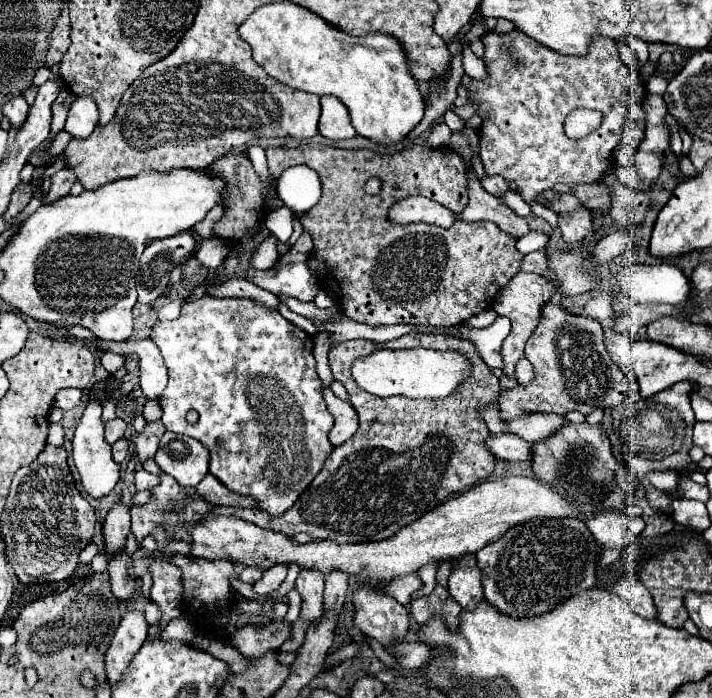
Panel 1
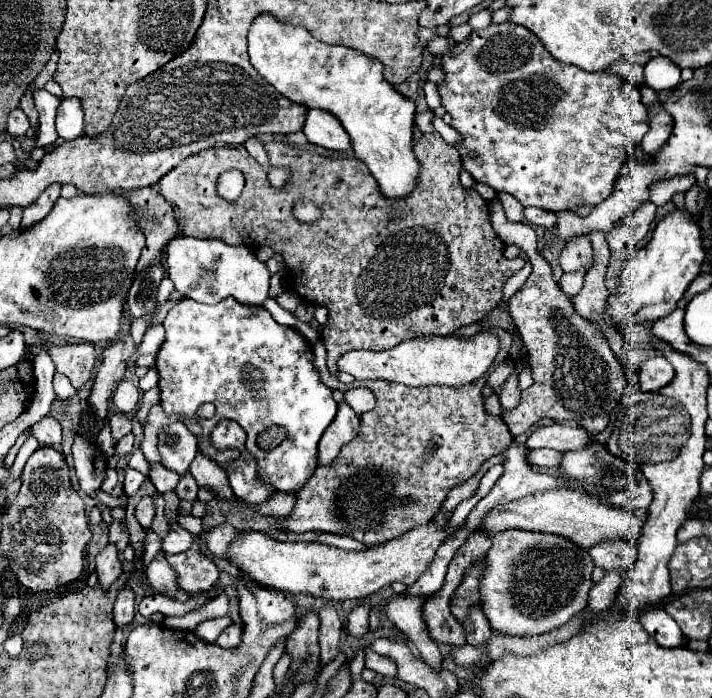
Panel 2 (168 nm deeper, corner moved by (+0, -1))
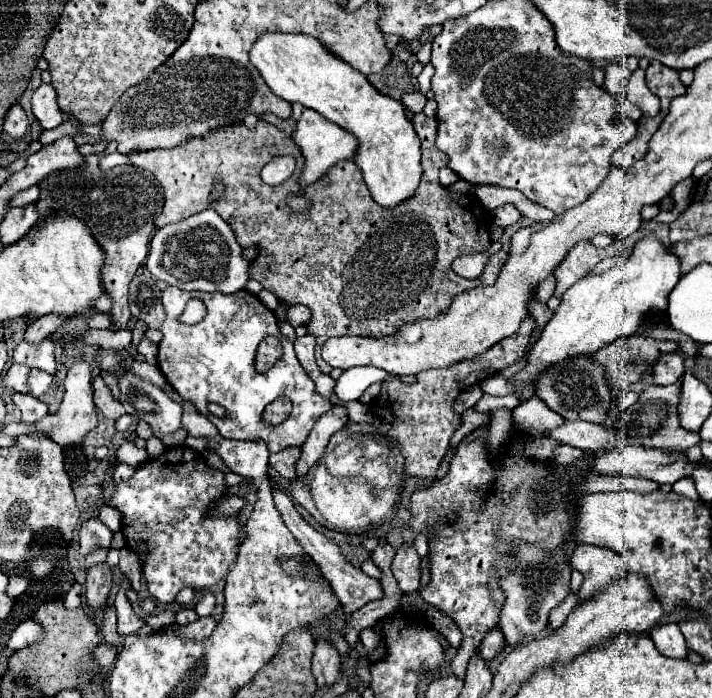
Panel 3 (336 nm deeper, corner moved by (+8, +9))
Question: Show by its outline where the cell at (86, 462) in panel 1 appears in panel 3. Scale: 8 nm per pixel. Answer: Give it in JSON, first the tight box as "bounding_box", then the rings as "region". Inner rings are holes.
{"bounding_box":[78,517,112,555],"region":[[[92,517],[86,523],[82,523],[78,535],[80,535],[80,553],[84,555],[94,551],[96,547],[110,547],[112,541],[112,531],[102,521],[98,521],[98,517]]]}

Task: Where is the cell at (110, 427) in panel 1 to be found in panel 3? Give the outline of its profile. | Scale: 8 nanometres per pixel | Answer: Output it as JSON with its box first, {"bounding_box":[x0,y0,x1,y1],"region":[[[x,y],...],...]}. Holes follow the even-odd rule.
{"bounding_box":[92,377,126,421],"region":[[[96,377],[92,385],[94,385],[94,403],[96,403],[96,407],[104,413],[104,417],[116,421],[118,417],[122,417],[122,415],[126,413],[124,407],[122,407],[122,403],[112,397],[112,393],[110,393],[110,389],[104,385],[102,377]]]}

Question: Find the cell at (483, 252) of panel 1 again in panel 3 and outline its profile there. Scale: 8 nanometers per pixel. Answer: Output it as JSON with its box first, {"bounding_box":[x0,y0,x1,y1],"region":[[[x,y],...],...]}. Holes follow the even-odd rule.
{"bounding_box":[128,113,508,373],"region":[[[418,113],[418,115],[414,115],[412,123],[414,123],[414,129],[422,141],[424,175],[422,175],[422,181],[420,181],[420,187],[416,189],[416,193],[392,209],[380,207],[372,199],[372,195],[362,179],[360,167],[354,161],[344,159],[344,161],[338,161],[336,165],[332,165],[330,171],[324,177],[320,177],[316,183],[302,189],[306,193],[306,197],[312,201],[312,209],[304,215],[290,213],[284,199],[290,193],[300,193],[300,187],[302,187],[300,175],[302,175],[304,165],[306,165],[306,159],[304,159],[300,147],[292,141],[292,137],[288,133],[284,133],[282,129],[278,129],[276,125],[270,125],[266,121],[258,121],[258,125],[254,129],[246,129],[244,125],[228,125],[224,129],[212,131],[206,137],[198,137],[194,141],[184,141],[176,149],[154,149],[148,153],[132,153],[132,157],[128,157],[128,159],[136,167],[152,171],[156,175],[158,183],[164,187],[166,203],[164,203],[162,213],[154,221],[154,225],[158,229],[168,225],[168,223],[182,221],[182,219],[196,215],[198,211],[204,211],[206,207],[210,207],[212,205],[212,201],[210,201],[212,181],[214,181],[214,177],[222,177],[222,181],[226,185],[226,195],[220,199],[218,205],[214,205],[214,209],[232,227],[236,241],[242,247],[248,247],[248,245],[258,247],[260,255],[252,265],[252,279],[260,281],[264,289],[274,291],[276,297],[280,299],[280,303],[284,303],[284,305],[302,303],[302,305],[310,307],[312,319],[306,323],[306,327],[308,327],[308,333],[312,333],[316,337],[316,363],[318,363],[322,373],[330,373],[332,367],[324,365],[324,359],[320,355],[326,339],[338,337],[338,335],[386,337],[386,335],[396,333],[396,329],[400,329],[404,323],[410,323],[416,319],[438,317],[440,313],[444,313],[452,305],[456,295],[460,295],[468,289],[494,285],[502,265],[508,259],[506,251],[498,251],[496,255],[492,255],[492,259],[488,259],[488,263],[484,267],[484,273],[476,281],[462,279],[450,269],[450,263],[456,257],[468,255],[468,253],[482,253],[490,247],[492,241],[490,241],[488,229],[492,225],[492,215],[488,209],[484,209],[480,205],[476,195],[452,193],[440,183],[438,171],[448,165],[448,155],[442,153],[434,145],[436,131],[438,131],[436,119],[430,119],[424,113]],[[278,155],[292,155],[296,159],[296,171],[286,183],[282,183],[278,187],[270,187],[270,185],[262,183],[260,169],[266,165],[266,161],[270,161],[272,157]]]}

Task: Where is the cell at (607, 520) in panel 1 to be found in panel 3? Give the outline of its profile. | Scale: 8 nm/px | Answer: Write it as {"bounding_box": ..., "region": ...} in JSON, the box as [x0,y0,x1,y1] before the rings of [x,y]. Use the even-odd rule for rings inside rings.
{"bounding_box":[570,545,626,601],"region":[[[576,545],[570,563],[584,575],[580,601],[590,599],[614,577],[620,577],[622,571],[626,571],[626,561],[620,557],[620,553],[596,545]]]}

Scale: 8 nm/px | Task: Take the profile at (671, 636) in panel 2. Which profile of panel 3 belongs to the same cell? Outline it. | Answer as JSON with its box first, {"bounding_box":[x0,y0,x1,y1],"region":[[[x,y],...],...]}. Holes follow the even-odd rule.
{"bounding_box":[650,623,686,659],"region":[[[668,623],[664,627],[654,627],[650,631],[650,637],[656,645],[656,649],[660,653],[666,653],[666,657],[676,657],[676,659],[682,659],[686,657],[686,641],[684,641],[684,635],[680,633],[680,629],[676,629],[676,623]]]}

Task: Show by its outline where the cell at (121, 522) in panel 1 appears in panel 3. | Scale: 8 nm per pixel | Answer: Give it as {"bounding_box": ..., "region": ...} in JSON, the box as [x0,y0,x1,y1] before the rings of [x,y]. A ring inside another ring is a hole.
{"bounding_box":[84,563,112,611],"region":[[[106,563],[92,565],[88,569],[88,573],[86,573],[86,583],[84,583],[86,605],[88,605],[90,611],[96,611],[96,609],[106,605],[110,587],[112,587],[112,571],[110,571],[110,567]]]}

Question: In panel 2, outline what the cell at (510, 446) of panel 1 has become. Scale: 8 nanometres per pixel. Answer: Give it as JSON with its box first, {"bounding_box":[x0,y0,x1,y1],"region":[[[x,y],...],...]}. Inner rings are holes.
{"bounding_box":[530,449,562,469],"region":[[[534,449],[534,451],[530,451],[530,463],[534,467],[548,467],[548,469],[558,467],[560,459],[562,459],[562,453],[554,451],[554,449]]]}

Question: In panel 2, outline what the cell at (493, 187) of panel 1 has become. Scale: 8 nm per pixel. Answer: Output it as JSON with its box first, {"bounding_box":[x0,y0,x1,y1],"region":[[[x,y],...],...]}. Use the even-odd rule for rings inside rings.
{"bounding_box":[498,193,524,223],"region":[[[498,193],[498,197],[500,197],[500,203],[502,203],[502,207],[506,211],[506,217],[510,221],[514,221],[514,223],[524,221],[524,207],[518,203],[516,197],[512,197],[508,193]]]}

